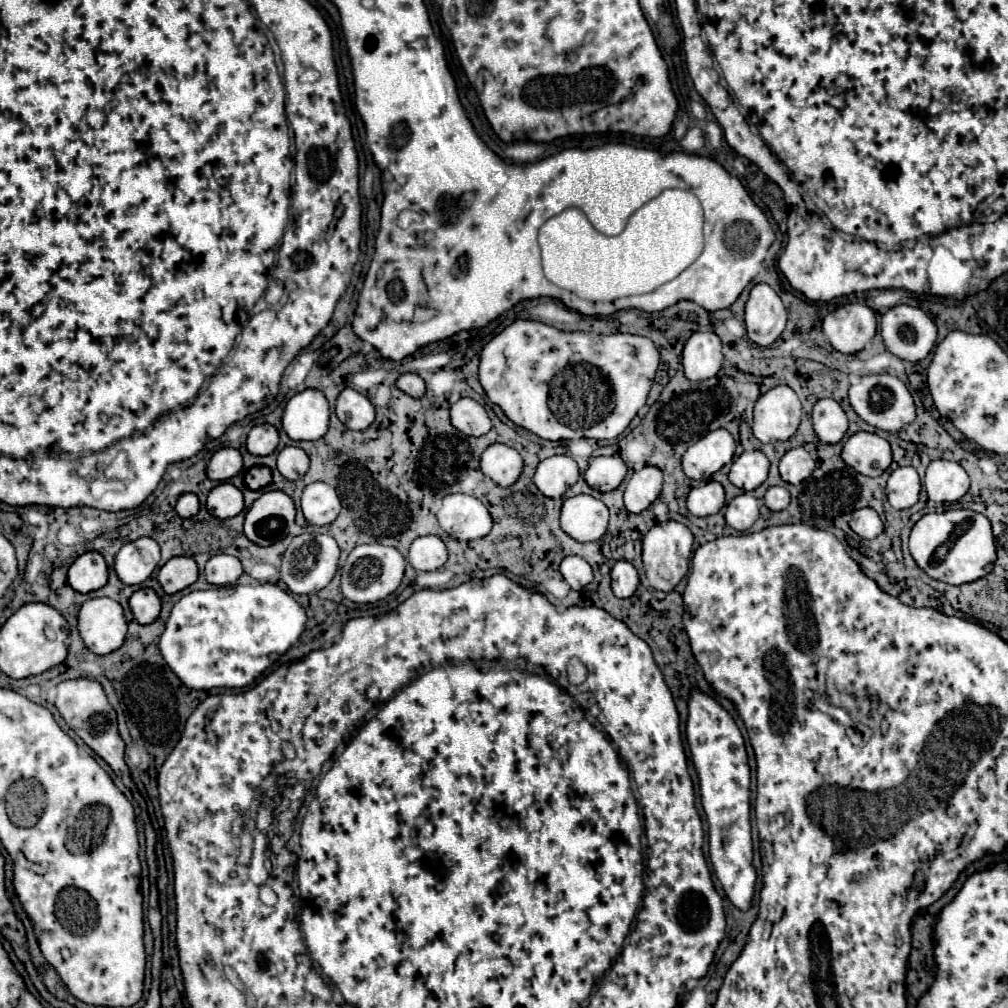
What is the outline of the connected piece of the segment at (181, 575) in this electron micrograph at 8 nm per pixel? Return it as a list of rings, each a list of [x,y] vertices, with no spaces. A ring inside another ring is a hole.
[[[173,557],[159,569],[157,581],[167,595],[173,595],[193,585],[197,581],[197,575],[197,563],[191,557]]]

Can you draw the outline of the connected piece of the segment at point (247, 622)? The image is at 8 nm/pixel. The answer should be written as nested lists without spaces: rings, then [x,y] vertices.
[[[271,583],[193,591],[171,609],[159,651],[189,689],[241,689],[261,677],[301,637],[305,625],[305,609],[287,591]]]

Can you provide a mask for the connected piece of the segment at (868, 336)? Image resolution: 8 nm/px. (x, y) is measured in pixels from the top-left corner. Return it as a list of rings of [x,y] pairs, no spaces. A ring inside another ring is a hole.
[[[849,303],[823,319],[823,333],[833,349],[853,355],[875,337],[877,317],[867,305]]]

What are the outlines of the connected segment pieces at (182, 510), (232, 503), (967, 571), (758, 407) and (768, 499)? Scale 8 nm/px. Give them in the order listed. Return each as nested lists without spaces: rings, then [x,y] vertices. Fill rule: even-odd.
[[[193,493],[181,495],[181,497],[177,499],[175,511],[177,511],[177,515],[183,517],[183,519],[197,515],[197,511],[199,511],[199,499],[197,499],[197,495],[193,495]]]
[[[221,483],[211,489],[207,497],[207,511],[219,519],[235,517],[243,511],[243,493],[231,483]]]
[[[953,509],[923,515],[911,529],[909,551],[915,563],[931,577],[949,585],[963,585],[985,577],[997,559],[991,523],[985,515],[969,509]]]
[[[779,385],[761,395],[755,403],[753,435],[761,443],[785,441],[795,435],[801,421],[801,401],[793,389]]]
[[[769,487],[763,501],[771,511],[783,511],[789,505],[789,491],[785,487]]]

